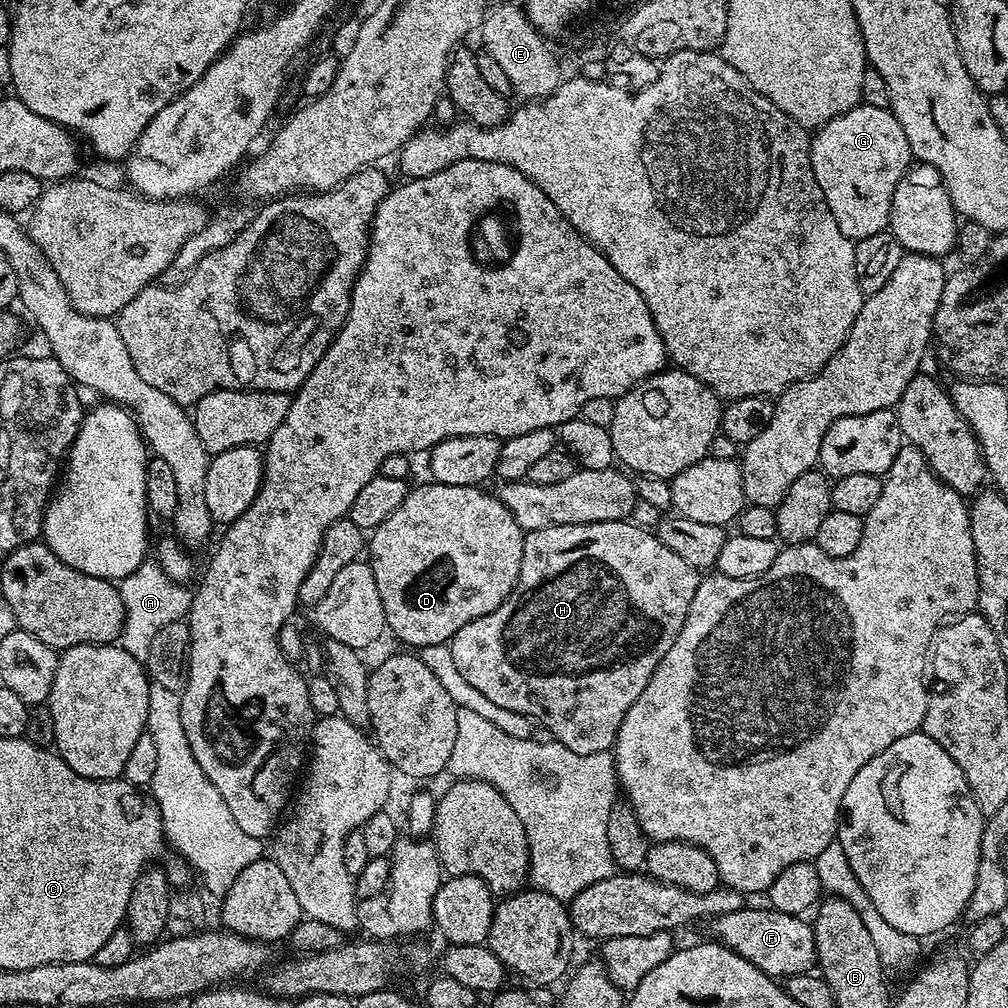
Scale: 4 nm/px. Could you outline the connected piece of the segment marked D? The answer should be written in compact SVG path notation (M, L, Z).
M427 482L413 487L402 506L376 528L371 529L366 544L367 555L385 611L387 631L401 640L401 645L419 650L435 644L448 644L462 626L490 614L512 592L522 566L525 531L514 522L499 495L492 496L483 487L446 486Z

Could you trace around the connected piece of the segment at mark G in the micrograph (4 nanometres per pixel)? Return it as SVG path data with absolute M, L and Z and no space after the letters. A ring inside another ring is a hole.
M859 104L839 115L838 118L817 129L811 137L811 168L822 188L830 212L842 234L853 242L887 229L890 206L898 182L911 167L912 151L906 139L906 132L891 109Z

